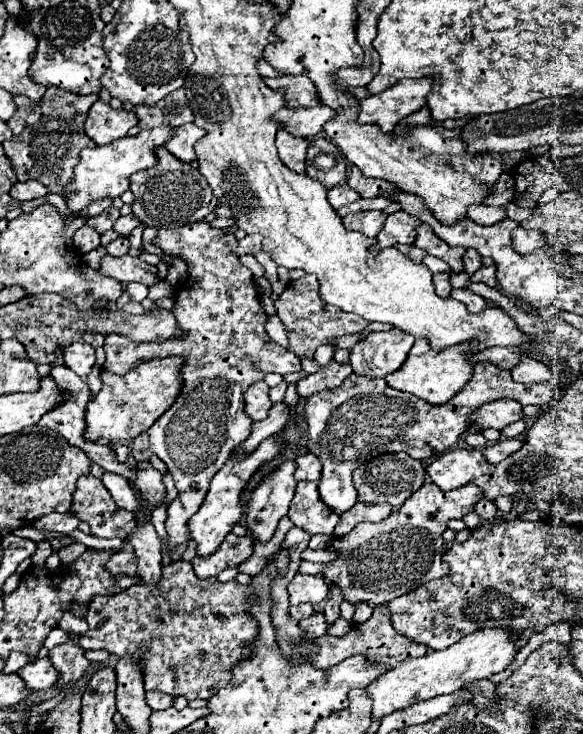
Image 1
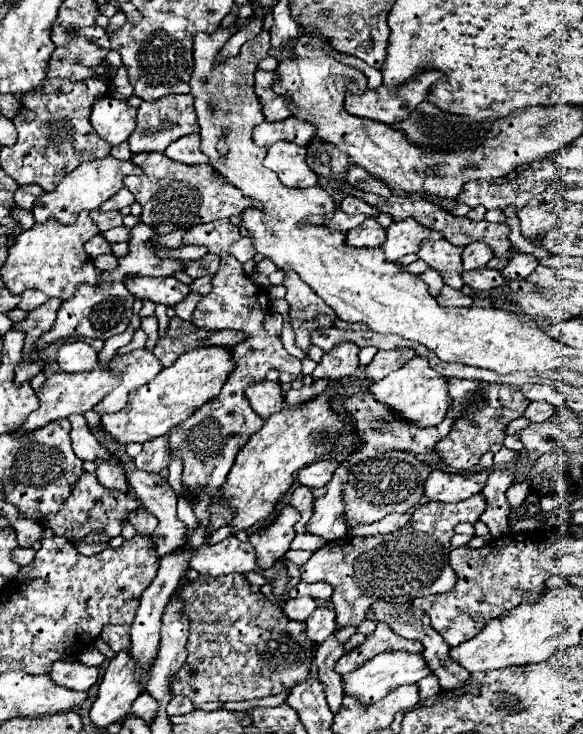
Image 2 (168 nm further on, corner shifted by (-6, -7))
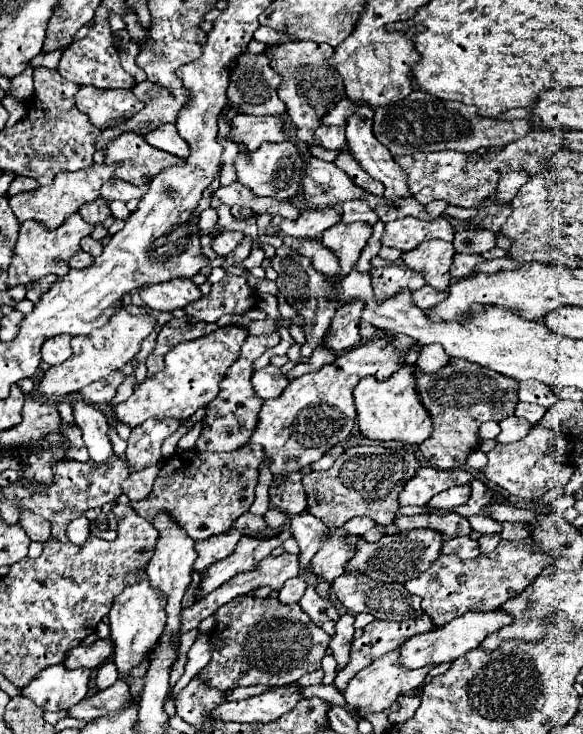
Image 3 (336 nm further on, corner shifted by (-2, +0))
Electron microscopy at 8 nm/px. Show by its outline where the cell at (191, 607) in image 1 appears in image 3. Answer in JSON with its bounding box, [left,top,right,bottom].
[198,597,330,689]

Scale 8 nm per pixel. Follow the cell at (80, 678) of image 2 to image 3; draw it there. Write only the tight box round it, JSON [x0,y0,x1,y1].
[66,637,114,669]

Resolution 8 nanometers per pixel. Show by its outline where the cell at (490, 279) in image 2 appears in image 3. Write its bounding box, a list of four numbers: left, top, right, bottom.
[450,253,484,279]

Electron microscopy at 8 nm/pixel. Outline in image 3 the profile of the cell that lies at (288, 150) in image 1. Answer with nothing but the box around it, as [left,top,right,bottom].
[234,141,304,201]

